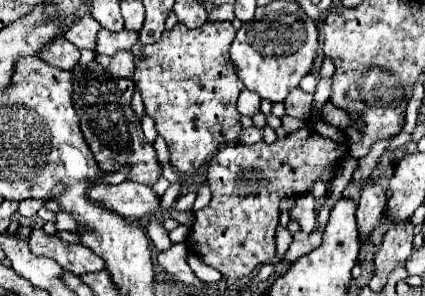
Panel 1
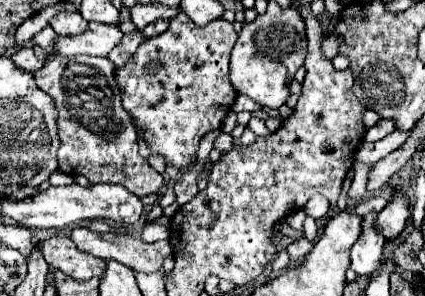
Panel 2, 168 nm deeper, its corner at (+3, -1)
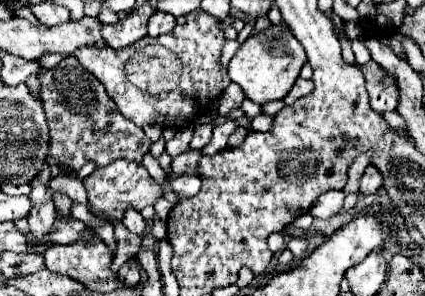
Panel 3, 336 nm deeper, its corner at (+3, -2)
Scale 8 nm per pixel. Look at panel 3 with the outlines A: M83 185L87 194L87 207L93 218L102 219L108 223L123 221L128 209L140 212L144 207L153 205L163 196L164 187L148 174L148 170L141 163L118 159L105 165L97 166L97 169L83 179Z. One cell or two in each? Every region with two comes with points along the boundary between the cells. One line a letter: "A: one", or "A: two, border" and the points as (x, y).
A: one

